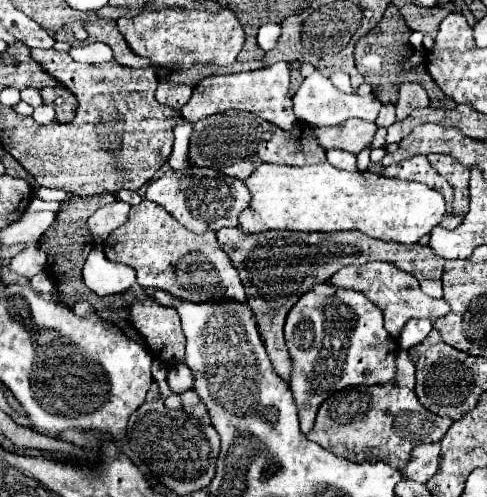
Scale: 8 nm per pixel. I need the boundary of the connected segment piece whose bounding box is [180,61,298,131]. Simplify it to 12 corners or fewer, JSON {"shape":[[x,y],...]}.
{"shape":[[290,65],[204,77],[180,115],[244,109],[294,129]]}

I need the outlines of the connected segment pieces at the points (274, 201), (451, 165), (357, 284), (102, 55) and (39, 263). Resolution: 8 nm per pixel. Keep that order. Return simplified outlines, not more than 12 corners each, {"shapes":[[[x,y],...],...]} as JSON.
{"shapes":[[[260,163],[244,233],[358,229],[412,245],[446,213],[424,183]],[[444,153],[430,165],[454,189],[454,215],[466,215],[470,169]],[[388,261],[348,265],[334,287],[364,293],[398,339],[410,319],[438,319],[448,303]],[[106,43],[72,47],[70,55],[78,63],[92,65],[114,60]],[[30,243],[8,269],[30,279],[44,271],[46,253]]]}

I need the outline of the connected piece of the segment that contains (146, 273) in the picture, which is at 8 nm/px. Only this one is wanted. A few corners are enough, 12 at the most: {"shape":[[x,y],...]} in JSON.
{"shape":[[152,201],[104,241],[144,289],[248,305],[212,231]]}

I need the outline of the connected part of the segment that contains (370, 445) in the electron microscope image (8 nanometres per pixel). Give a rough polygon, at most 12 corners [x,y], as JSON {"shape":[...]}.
{"shape":[[408,351],[388,385],[329,396],[308,439],[404,471],[452,425],[420,405]]}

